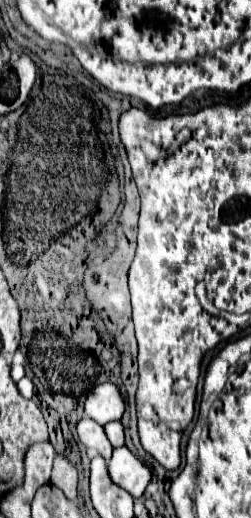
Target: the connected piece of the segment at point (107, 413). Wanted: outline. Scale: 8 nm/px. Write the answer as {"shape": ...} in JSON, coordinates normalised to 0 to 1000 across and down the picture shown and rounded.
{"shape":[[[390,741],[375,745],[335,776],[335,799],[390,819],[430,819],[478,811],[494,799],[494,772],[462,741]]]}

